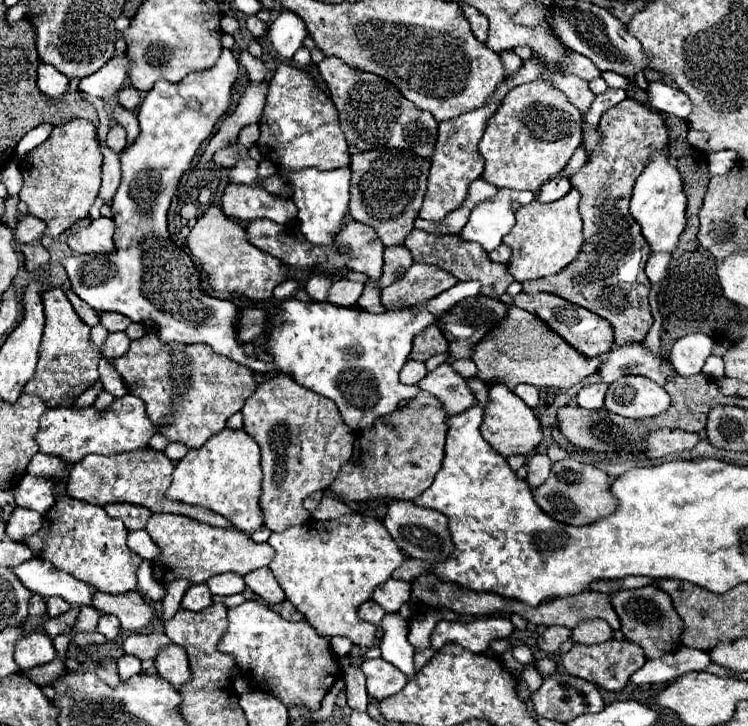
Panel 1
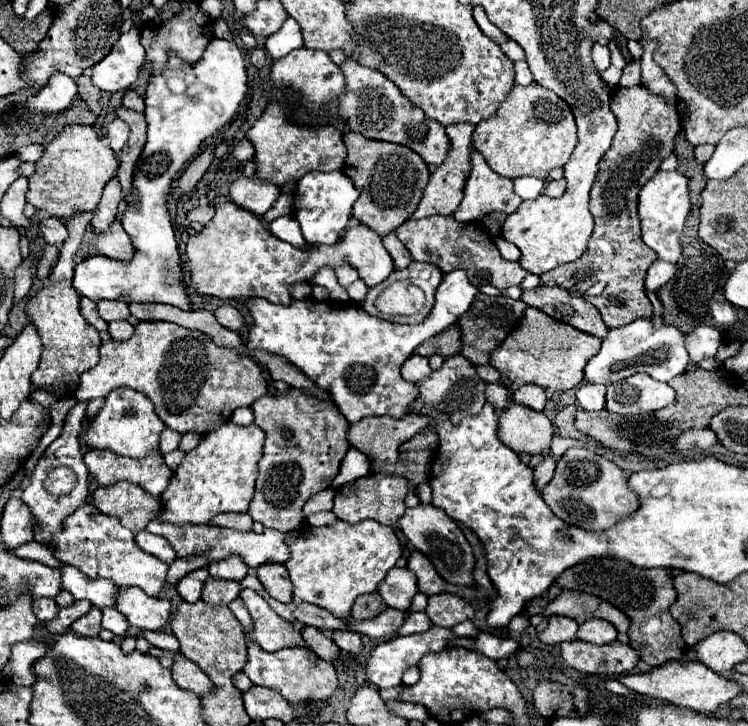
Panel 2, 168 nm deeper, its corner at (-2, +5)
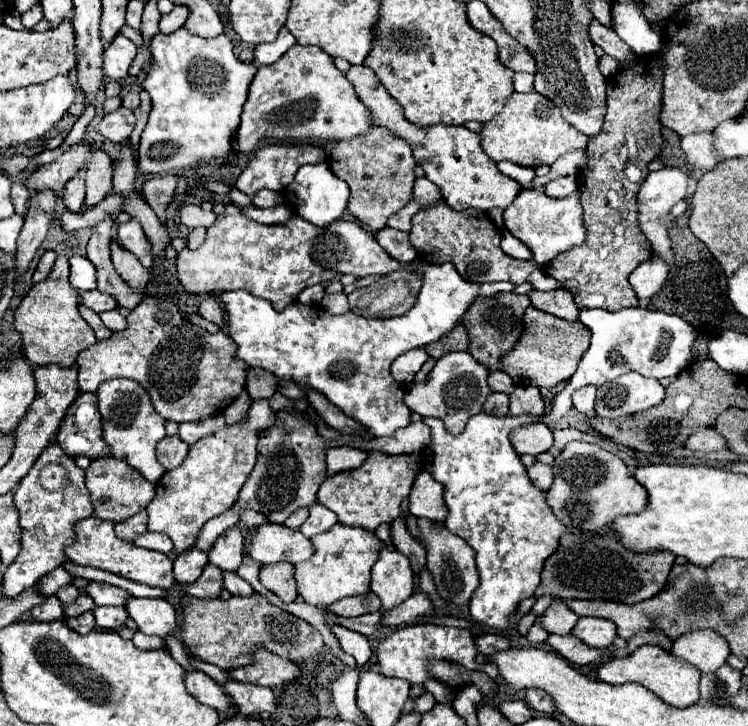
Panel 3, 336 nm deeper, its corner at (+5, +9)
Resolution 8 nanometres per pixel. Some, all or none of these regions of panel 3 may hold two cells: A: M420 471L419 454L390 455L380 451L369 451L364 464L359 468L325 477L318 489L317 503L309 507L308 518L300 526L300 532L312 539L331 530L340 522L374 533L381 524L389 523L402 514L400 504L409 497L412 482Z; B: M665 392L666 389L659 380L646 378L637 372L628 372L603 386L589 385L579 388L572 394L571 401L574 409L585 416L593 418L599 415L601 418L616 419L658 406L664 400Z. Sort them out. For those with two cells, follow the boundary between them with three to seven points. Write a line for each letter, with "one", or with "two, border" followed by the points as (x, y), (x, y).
A: two, border (317, 503), (327, 507), (338, 521)
B: two, border (597, 387), (594, 396), (595, 414)

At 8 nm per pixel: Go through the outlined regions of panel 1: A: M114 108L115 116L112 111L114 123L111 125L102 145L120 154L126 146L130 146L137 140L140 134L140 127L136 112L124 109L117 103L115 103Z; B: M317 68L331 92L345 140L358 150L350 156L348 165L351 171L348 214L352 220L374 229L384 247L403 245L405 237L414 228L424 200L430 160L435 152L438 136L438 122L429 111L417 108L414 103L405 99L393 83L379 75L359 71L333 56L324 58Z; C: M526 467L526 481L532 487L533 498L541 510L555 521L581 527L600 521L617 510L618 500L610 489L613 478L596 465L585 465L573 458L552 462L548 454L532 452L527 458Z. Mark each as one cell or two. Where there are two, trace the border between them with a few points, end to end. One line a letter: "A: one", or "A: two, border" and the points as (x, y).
A: two, border (114, 123), (117, 123), (125, 131), (127, 145)
B: two, border (358, 151), (383, 147), (404, 148), (413, 150), (429, 160)
C: two, border (552, 462), (548, 476), (539, 486), (532, 489)

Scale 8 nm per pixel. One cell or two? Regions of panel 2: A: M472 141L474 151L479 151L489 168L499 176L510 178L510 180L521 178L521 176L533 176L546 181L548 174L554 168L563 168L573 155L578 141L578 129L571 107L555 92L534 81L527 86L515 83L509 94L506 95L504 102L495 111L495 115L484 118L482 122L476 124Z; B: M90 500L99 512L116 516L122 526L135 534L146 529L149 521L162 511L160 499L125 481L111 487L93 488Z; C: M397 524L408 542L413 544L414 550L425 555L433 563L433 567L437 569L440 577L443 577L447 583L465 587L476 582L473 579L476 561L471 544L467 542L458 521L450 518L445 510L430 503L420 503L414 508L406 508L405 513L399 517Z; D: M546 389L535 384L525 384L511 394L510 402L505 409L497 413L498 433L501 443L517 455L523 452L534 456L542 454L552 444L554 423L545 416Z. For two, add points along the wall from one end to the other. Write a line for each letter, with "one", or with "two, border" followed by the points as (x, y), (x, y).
A: one
B: one
C: one
D: two, border (511, 398), (526, 405), (541, 411)

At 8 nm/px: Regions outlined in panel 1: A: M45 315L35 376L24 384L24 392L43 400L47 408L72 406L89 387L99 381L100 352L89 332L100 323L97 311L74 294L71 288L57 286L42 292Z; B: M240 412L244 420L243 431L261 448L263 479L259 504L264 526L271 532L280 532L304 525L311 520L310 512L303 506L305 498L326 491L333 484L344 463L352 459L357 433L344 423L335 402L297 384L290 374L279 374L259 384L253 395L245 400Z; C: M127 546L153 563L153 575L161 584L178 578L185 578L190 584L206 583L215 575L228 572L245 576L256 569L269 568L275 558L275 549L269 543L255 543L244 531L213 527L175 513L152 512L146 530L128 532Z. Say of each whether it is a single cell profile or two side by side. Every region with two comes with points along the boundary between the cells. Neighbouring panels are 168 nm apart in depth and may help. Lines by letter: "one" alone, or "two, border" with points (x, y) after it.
A: two, border (65, 287), (63, 293), (74, 308), (74, 311), (91, 327)
B: one
C: two, border (146, 529), (148, 536), (160, 550), (158, 556), (152, 562)

